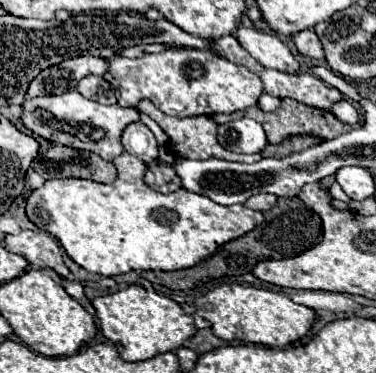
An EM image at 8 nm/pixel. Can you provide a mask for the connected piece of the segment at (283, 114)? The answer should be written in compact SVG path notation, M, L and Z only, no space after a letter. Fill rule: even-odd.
M283 98L281 106L279 106L277 110L273 110L273 112L265 112L265 110L261 110L259 106L253 106L253 108L247 108L247 110L243 110L243 112L234 112L233 114L215 114L213 119L216 123L221 125L225 122L237 120L246 116L247 118L257 120L257 122L263 126L263 130L265 130L269 142L281 142L283 138L287 138L287 136L295 136L295 134L319 134L319 138L323 138L323 140L331 140L331 138L337 138L339 134L345 134L345 132L349 132L351 128L355 128L355 126L351 126L351 124L343 124L343 122L339 122L339 120L337 120L331 112L327 112L327 110L319 110L319 108L313 108L313 106L301 104L301 102L291 100L291 98Z

